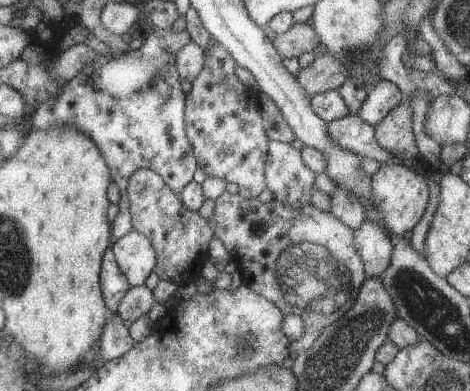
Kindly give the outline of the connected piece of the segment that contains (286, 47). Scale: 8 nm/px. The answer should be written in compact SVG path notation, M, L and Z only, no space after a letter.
M305 22L294 23L284 34L277 34L273 38L272 46L282 60L295 58L312 52L320 44L315 30Z

